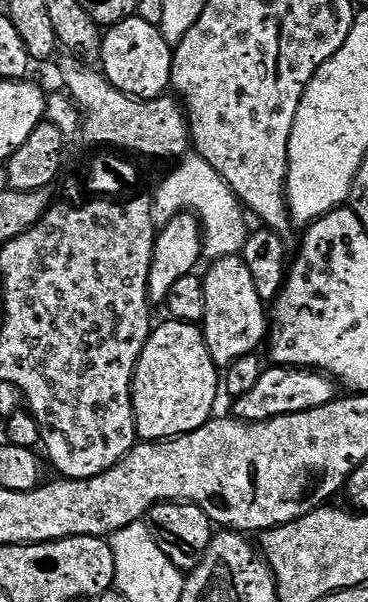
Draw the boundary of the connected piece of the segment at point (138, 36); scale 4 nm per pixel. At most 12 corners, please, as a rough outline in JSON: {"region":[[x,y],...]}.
{"region":[[131,16],[102,36],[101,73],[131,98],[171,89],[171,43]]}

